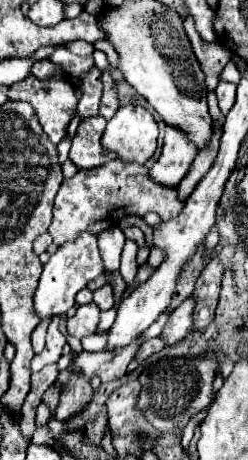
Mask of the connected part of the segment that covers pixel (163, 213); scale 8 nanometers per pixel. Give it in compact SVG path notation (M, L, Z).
M111 160L95 170L79 170L73 178L63 180L53 206L53 222L49 226L49 234L53 236L53 244L65 244L73 240L77 232L103 232L115 224L123 216L135 214L145 216L147 212L155 212L161 220L175 218L183 208L183 202L177 196L175 188L163 188L161 184L151 184L147 180L147 168L139 164L129 164L123 160Z

